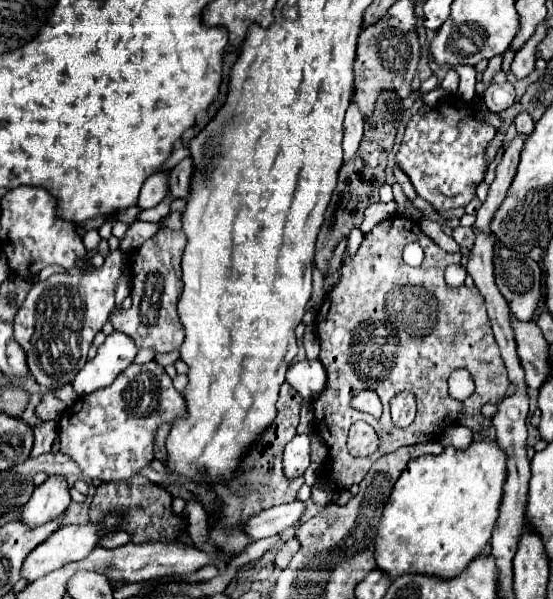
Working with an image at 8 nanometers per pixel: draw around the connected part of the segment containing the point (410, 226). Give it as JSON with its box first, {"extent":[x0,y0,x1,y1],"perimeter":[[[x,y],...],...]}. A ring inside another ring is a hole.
{"extent":[312,217,510,489],"perimeter":[[[390,217],[364,237],[354,257],[344,259],[340,281],[326,295],[316,315],[320,337],[318,361],[326,369],[328,387],[312,401],[314,429],[326,443],[330,457],[322,465],[324,477],[334,481],[338,489],[350,489],[350,485],[360,483],[374,463],[370,457],[356,459],[346,449],[348,429],[354,421],[368,421],[378,435],[386,433],[386,437],[380,437],[380,449],[376,451],[376,455],[386,455],[406,445],[438,439],[448,425],[464,425],[474,433],[488,429],[492,421],[480,415],[480,407],[484,403],[500,403],[510,385],[492,335],[484,297],[476,289],[464,285],[448,287],[444,283],[444,269],[460,263],[460,253],[440,249],[422,233],[416,221]],[[412,241],[424,249],[420,267],[410,267],[402,261],[402,249]],[[456,369],[466,369],[476,383],[474,395],[466,401],[456,401],[448,395],[448,377]],[[364,389],[380,397],[380,419],[350,407],[350,399]],[[402,389],[412,391],[418,403],[414,423],[404,429],[392,425],[388,409],[388,401]]]}

